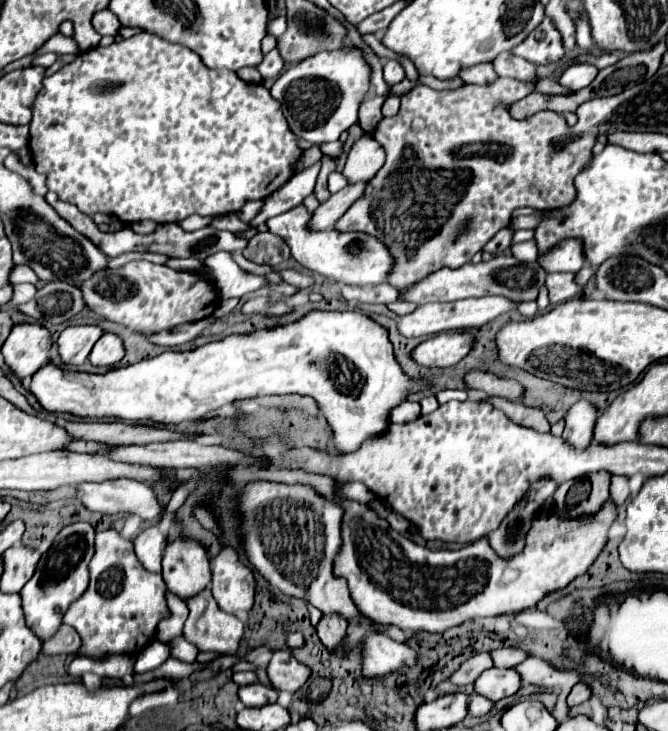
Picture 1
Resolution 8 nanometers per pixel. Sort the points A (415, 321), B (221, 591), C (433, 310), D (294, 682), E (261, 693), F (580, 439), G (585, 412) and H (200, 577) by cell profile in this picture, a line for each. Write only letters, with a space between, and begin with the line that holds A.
A C
B
D
E
F G
H

